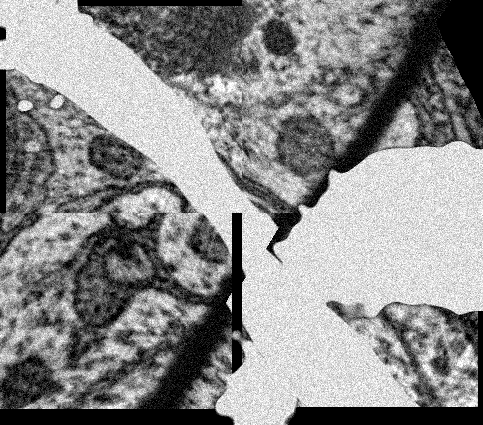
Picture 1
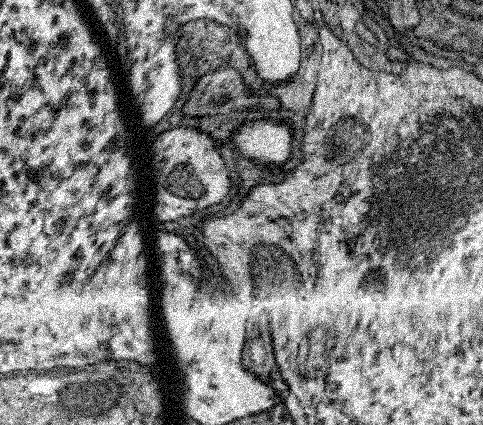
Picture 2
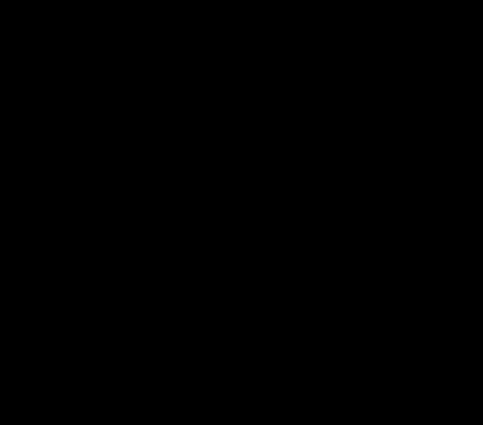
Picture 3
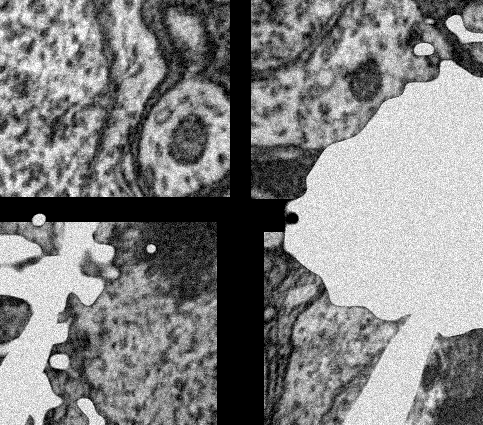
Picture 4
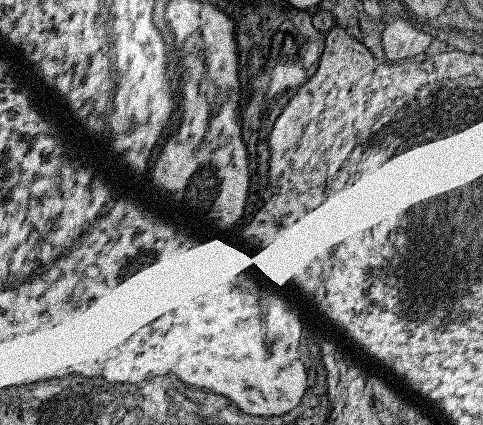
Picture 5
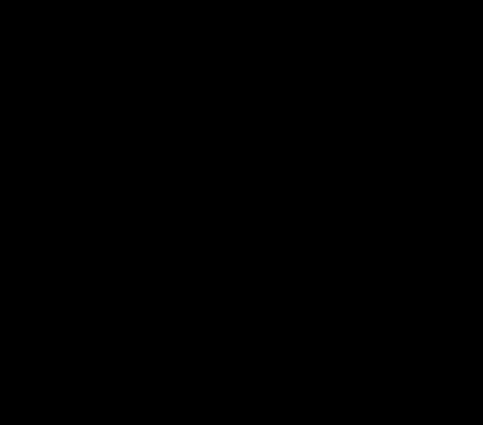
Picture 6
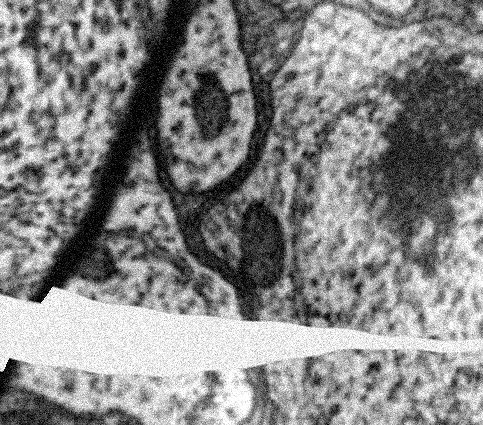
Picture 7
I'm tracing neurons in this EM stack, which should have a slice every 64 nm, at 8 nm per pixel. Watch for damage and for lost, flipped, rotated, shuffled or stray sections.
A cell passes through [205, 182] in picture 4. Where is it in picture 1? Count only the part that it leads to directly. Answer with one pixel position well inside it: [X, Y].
[202, 250]

